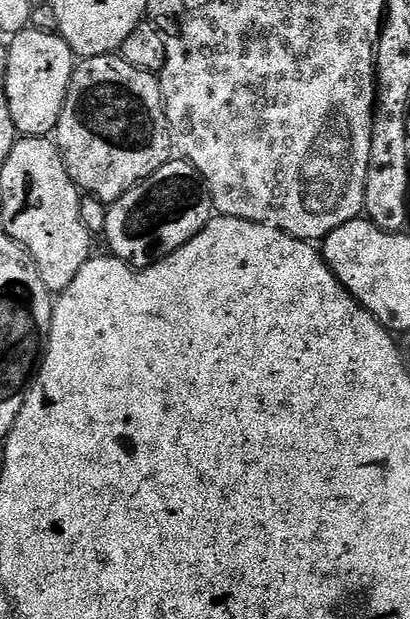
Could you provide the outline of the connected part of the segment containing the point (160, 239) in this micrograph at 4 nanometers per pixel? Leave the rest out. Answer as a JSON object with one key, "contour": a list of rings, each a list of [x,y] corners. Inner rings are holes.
{"contour":[[[182,157],[172,158],[170,163],[161,165],[157,173],[153,173],[145,181],[141,181],[133,189],[129,189],[117,202],[107,208],[107,230],[105,240],[111,246],[110,254],[129,267],[142,269],[152,267],[165,257],[177,253],[181,245],[193,241],[201,229],[213,218],[211,195],[200,179],[197,169]]]}

